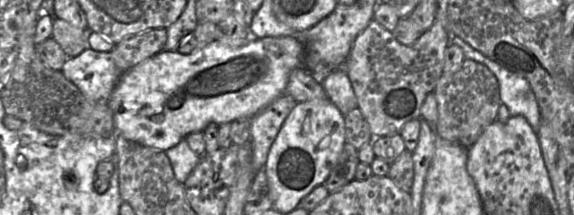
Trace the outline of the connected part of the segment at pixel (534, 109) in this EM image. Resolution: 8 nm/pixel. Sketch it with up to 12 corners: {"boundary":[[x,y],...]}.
{"boundary":[[460,37],[451,43],[465,59],[490,69],[510,116],[524,116],[536,132],[541,117],[524,77],[486,57]]}

